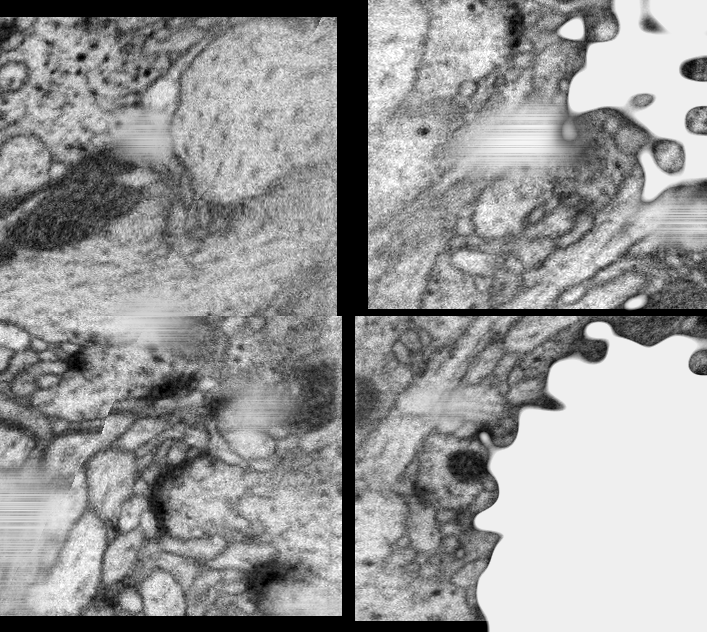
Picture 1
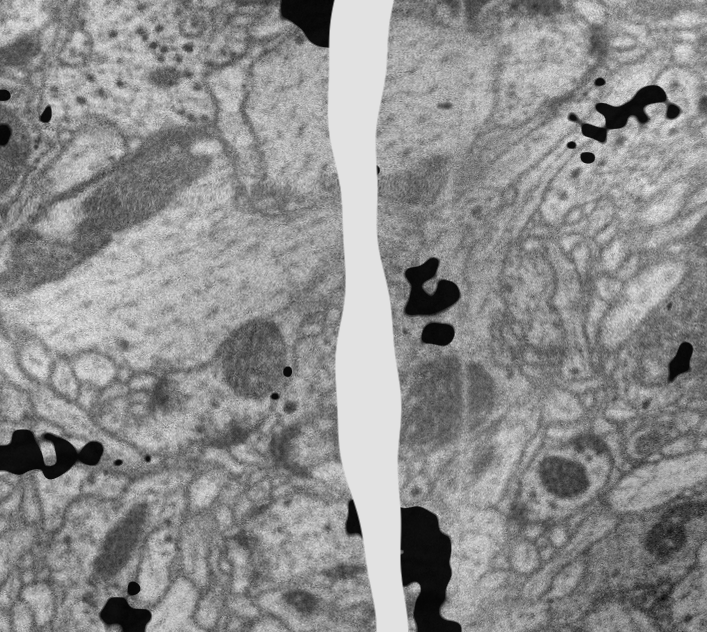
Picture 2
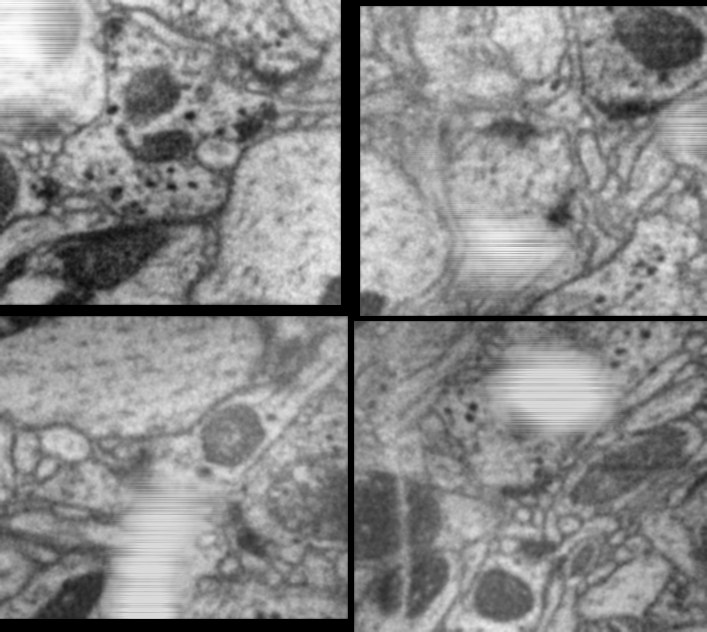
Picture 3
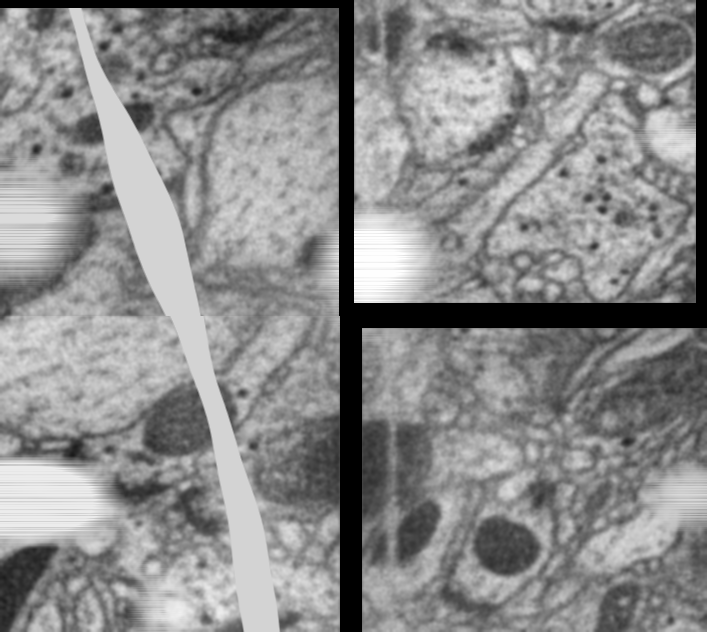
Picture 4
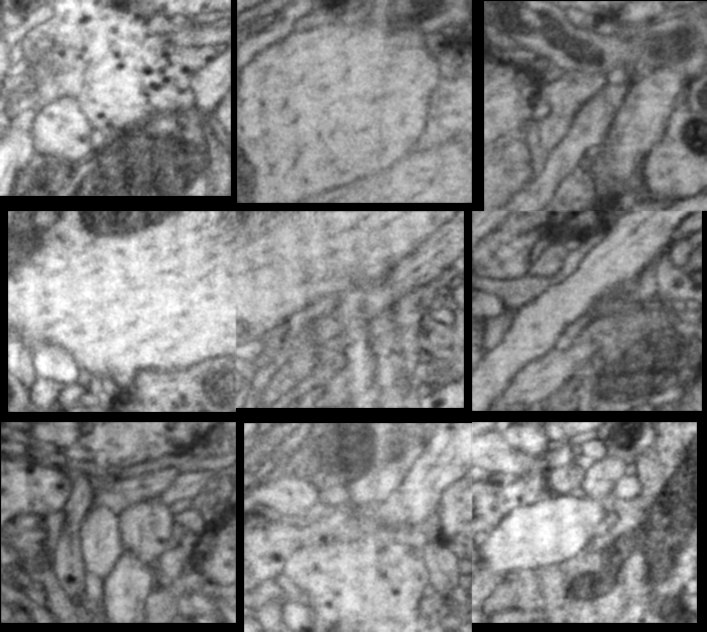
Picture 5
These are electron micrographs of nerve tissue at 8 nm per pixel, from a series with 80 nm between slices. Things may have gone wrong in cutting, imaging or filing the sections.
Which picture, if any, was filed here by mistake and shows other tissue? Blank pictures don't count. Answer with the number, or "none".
none

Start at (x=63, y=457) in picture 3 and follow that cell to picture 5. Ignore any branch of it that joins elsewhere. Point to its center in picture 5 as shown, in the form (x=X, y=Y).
(x=51, y=361)

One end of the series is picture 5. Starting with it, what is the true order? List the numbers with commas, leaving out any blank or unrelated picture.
5, 1, 2, 4, 3

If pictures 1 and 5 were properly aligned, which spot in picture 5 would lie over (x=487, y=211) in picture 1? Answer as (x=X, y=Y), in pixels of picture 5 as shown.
(x=488, y=251)

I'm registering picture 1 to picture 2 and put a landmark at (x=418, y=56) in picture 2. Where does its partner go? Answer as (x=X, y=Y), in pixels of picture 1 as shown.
(x=267, y=69)

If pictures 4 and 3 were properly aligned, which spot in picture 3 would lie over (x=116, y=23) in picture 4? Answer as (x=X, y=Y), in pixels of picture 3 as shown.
(x=163, y=51)

